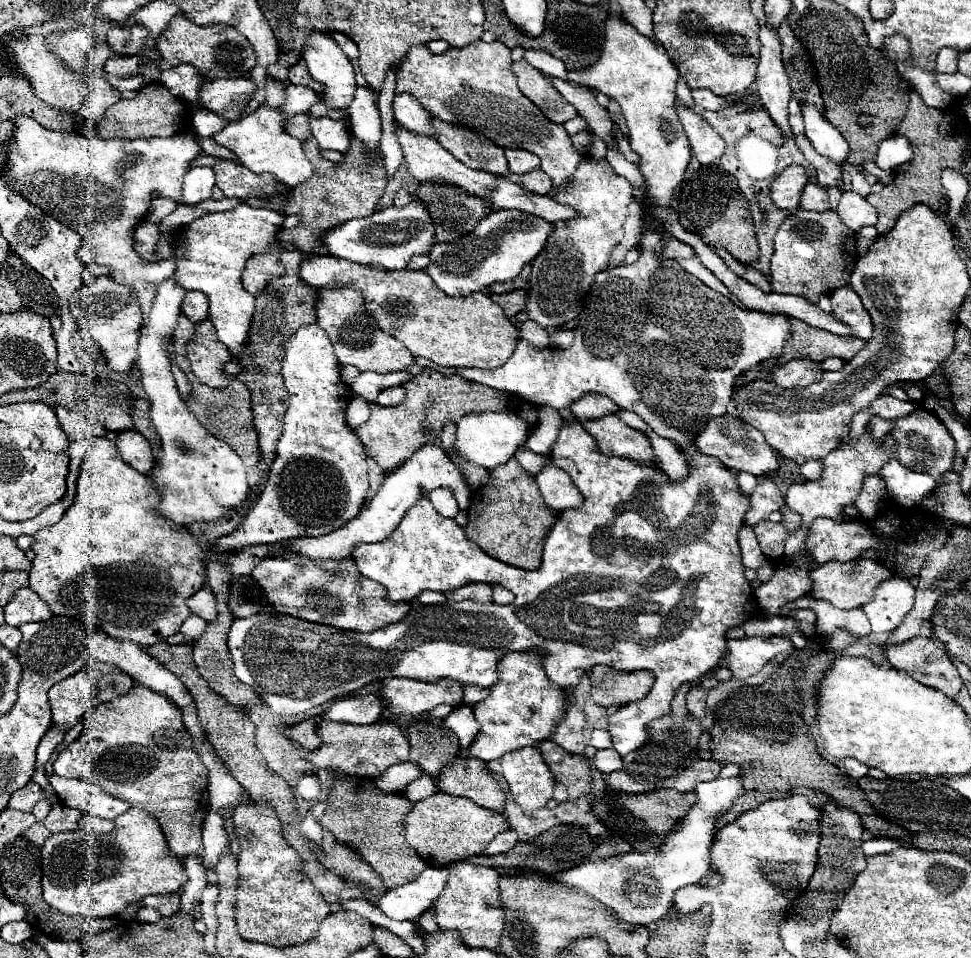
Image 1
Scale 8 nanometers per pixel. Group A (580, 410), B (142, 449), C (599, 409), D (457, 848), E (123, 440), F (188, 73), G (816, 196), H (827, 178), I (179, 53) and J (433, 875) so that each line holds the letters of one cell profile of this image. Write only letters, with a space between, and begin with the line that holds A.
A C
B E
D
F
G
H
I
J

